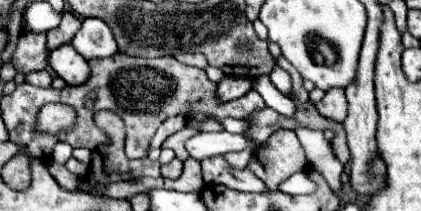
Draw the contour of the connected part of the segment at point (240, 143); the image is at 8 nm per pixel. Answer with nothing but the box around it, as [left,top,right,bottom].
[185,132,265,160]

